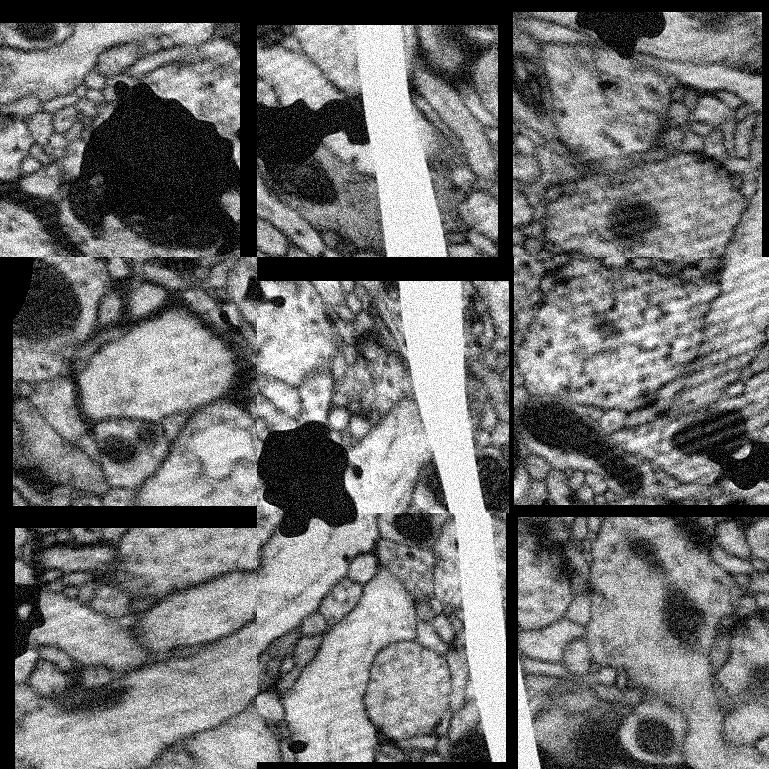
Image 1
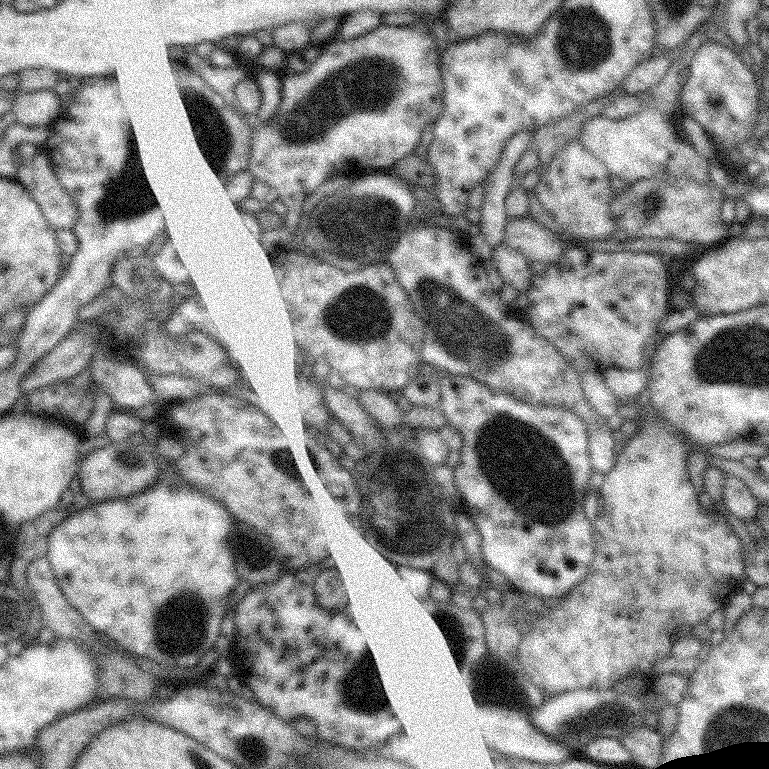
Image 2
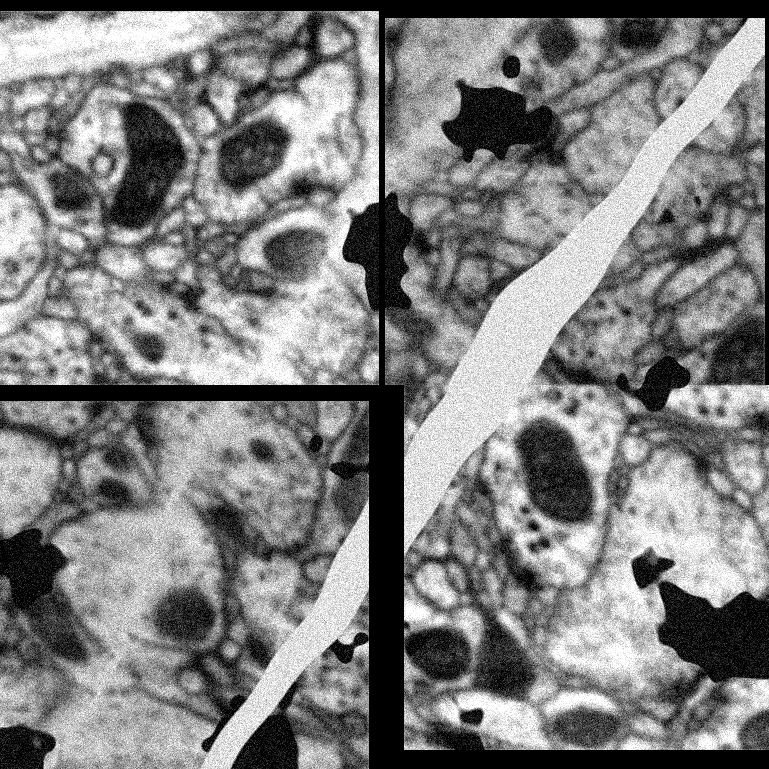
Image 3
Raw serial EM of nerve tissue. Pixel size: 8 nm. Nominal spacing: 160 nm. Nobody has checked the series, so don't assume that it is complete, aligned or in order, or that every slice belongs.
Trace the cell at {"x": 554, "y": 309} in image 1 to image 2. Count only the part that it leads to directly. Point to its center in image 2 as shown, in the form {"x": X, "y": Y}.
{"x": 601, "y": 309}

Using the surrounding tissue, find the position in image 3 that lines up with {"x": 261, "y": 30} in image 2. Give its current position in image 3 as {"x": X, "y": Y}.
{"x": 224, "y": 56}

